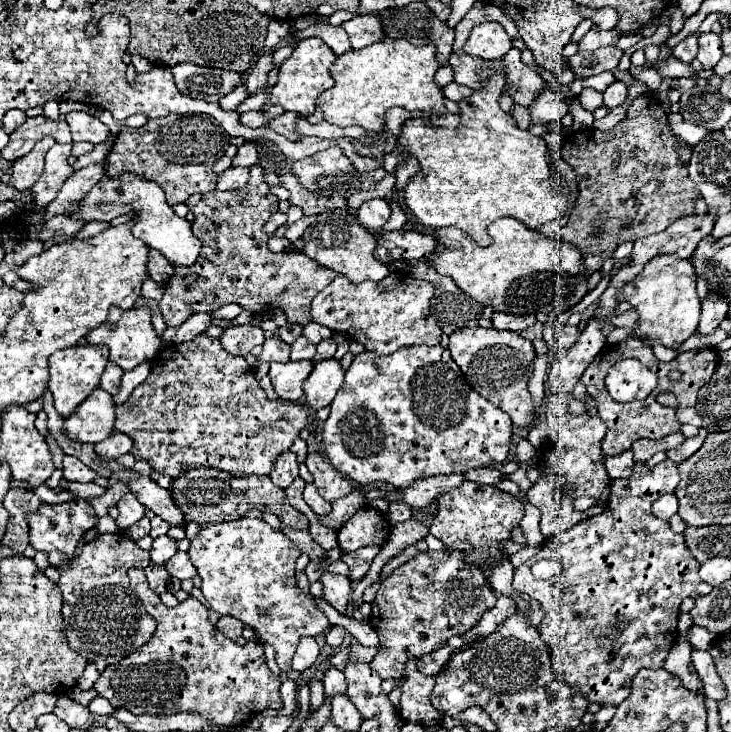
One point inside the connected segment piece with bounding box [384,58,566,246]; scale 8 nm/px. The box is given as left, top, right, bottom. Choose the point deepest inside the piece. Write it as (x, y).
(486, 168)

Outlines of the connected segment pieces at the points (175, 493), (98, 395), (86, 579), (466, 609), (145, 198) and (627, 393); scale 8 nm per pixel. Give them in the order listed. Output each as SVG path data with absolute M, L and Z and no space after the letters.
M196 466L196 468L184 468L170 486L170 494L174 504L182 510L184 522L196 522L198 526L206 524L218 524L218 522L230 522L242 518L248 510L258 508L260 512L272 512L280 518L284 526L296 528L296 530L308 530L310 522L308 518L298 512L296 508L290 506L286 494L282 488L276 488L268 476L234 476L226 470L218 468L206 468L206 466Z
M96 388L72 418L66 418L64 432L76 442L98 444L114 432L116 422L116 404L112 396Z
M124 532L98 534L92 542L84 544L80 556L58 568L58 586L64 598L62 616L66 622L68 646L88 662L96 664L98 672L138 650L150 640L156 630L154 618L146 612L146 608L130 588L126 572L132 566L146 572L150 588L154 588L156 592L164 592L168 588L168 570L162 564L154 564L150 560L150 554L142 550L134 540L130 540Z
M426 550L416 554L412 560L408 560L406 564L398 566L378 588L376 598L372 602L372 616L370 616L370 624L374 626L374 630L380 636L380 644L382 644L382 652L378 652L374 656L374 660L370 662L370 666L384 678L400 678L404 674L404 662L408 658L420 658L422 654L428 654L432 650L436 650L442 642L446 642L450 636L454 634L464 634L468 632L472 626L476 626L476 622L480 620L480 616L484 614L484 610L488 610L490 606L496 604L496 592L488 586L488 582L484 580L484 574L480 572L478 566L468 566L462 558L460 552L448 552L448 550Z
M122 174L120 178L108 178L104 176L92 192L86 194L84 202L80 202L80 210L72 214L72 218L80 218L84 222L92 220L112 220L120 214L136 212L136 226L132 228L132 234L140 238L150 248L160 250L174 266L192 266L196 258L200 256L202 242L192 232L192 222L186 218L180 218L174 214L174 210L168 206L162 188L156 182L144 180L140 176Z
M620 360L606 376L606 388L616 402L634 402L648 398L658 386L658 376L640 360Z

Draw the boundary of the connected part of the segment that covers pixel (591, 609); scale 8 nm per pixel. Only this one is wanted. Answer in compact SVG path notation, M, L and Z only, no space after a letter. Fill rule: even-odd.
M664 460L652 468L636 462L630 478L618 478L610 486L610 496L602 514L586 518L568 532L554 536L554 540L544 544L536 556L514 570L514 588L526 592L534 600L540 596L538 602L542 604L546 616L538 628L550 648L556 676L584 692L590 702L620 704L630 694L630 682L638 670L660 668L660 662L678 636L674 632L680 602L686 596L694 598L712 590L706 582L700 580L700 562L692 558L684 538L674 534L670 524L658 520L650 510L654 500L658 500L662 494L674 492L678 480L678 470L672 460ZM608 614L620 614L620 618L628 618L624 634L608 634L608 630L604 630Z

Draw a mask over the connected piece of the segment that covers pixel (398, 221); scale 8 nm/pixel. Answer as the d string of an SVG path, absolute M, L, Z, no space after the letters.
M396 200L390 204L390 208L392 208L390 220L380 228L380 232L394 232L394 230L402 230L402 226L404 226L404 222L406 222L406 216L404 216L404 212L402 212L402 208L398 206L398 202L396 202Z

